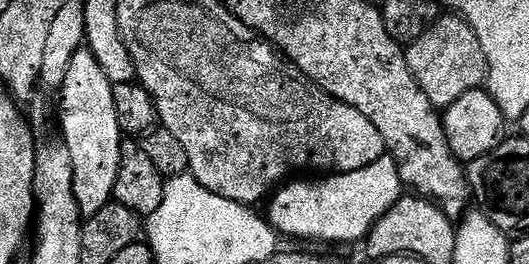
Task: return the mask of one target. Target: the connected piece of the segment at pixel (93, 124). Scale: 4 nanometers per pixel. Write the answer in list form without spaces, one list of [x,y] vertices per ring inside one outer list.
[[[88,47],[75,51],[71,67],[67,67],[67,79],[59,90],[61,96],[61,133],[65,146],[71,151],[75,199],[79,203],[82,218],[93,217],[113,201],[115,179],[119,175],[123,134],[119,127],[119,115],[115,115],[113,84],[107,79],[99,59],[91,55]]]

